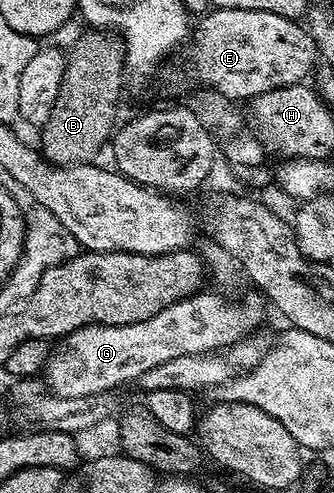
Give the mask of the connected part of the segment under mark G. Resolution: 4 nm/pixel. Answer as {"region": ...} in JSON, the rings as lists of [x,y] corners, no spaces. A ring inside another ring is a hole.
{"region":[[[251,291],[241,301],[227,301],[216,293],[206,292],[185,297],[144,322],[86,325],[69,333],[53,348],[42,370],[47,388],[55,396],[66,399],[104,395],[109,392],[107,389],[116,389],[127,381],[135,382],[146,371],[170,359],[199,357],[201,353],[231,347],[255,334],[252,332],[263,323],[266,301],[259,292]]]}

